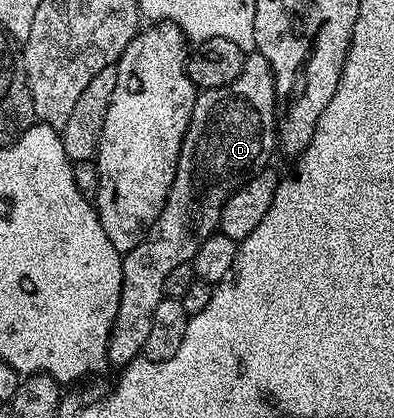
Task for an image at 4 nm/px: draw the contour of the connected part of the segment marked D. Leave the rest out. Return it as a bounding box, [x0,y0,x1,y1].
[108,53,278,369]

